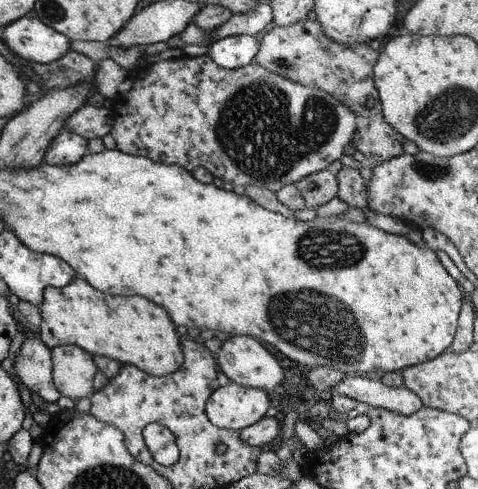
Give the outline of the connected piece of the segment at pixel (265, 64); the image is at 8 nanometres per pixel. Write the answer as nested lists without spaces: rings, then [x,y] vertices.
[[[313,16],[287,27],[276,26],[260,42],[254,63],[278,76],[293,80],[306,88],[325,90],[356,117],[356,132],[352,142],[368,161],[383,163],[403,154],[405,138],[384,120],[382,101],[374,84],[374,67],[380,50],[374,51],[369,43],[344,46],[325,35],[324,29]]]

